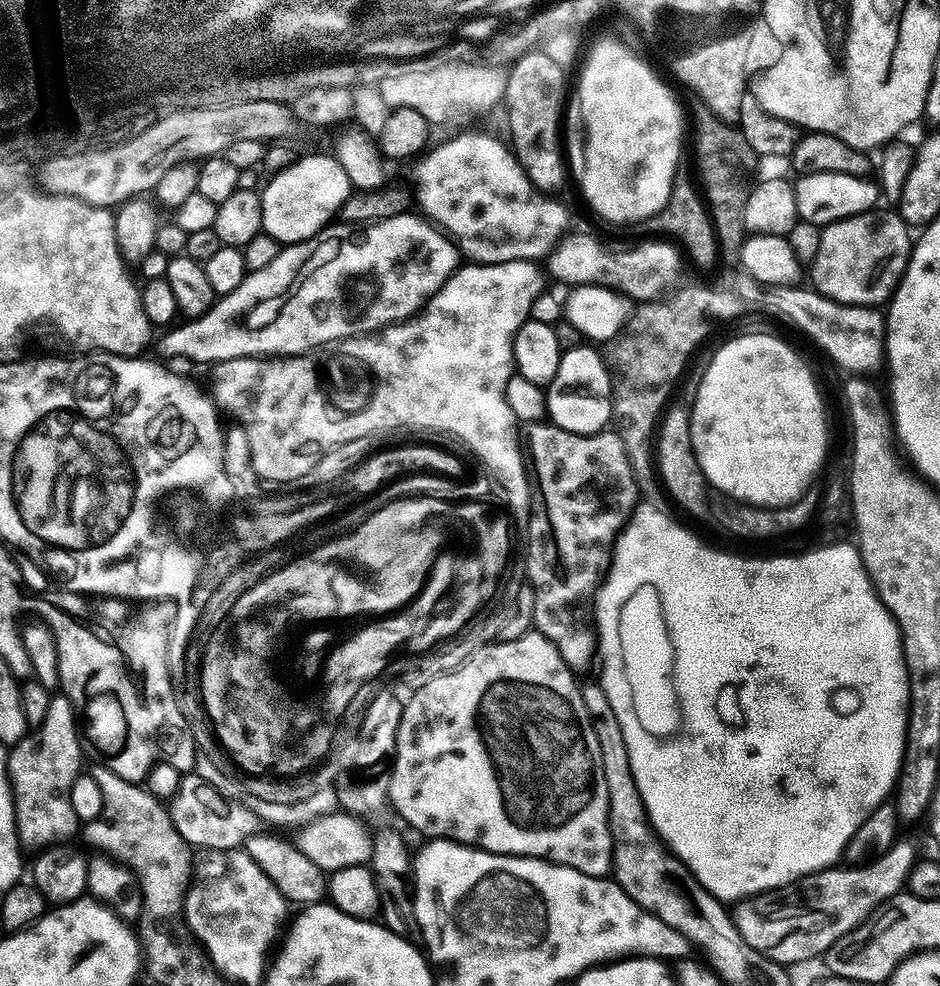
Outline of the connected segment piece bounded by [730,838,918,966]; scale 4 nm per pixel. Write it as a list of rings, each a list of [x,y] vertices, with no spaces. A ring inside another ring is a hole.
[[[900,838],[887,851],[881,851],[867,863],[823,868],[820,872],[797,878],[793,884],[784,884],[781,888],[771,888],[768,892],[757,892],[754,896],[741,899],[731,909],[730,915],[736,923],[738,934],[754,950],[758,950],[776,964],[800,964],[803,960],[814,959],[815,956],[816,959],[823,957],[824,951],[834,942],[838,942],[842,934],[858,927],[881,902],[897,895],[907,885],[908,876],[917,860],[915,850]]]

